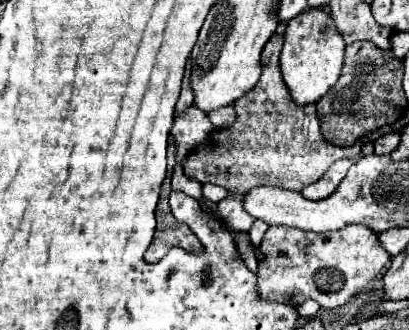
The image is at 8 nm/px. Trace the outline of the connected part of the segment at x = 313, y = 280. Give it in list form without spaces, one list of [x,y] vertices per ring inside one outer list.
[[[272,225],[262,239],[260,251],[264,255],[256,271],[256,289],[260,297],[292,307],[302,305],[306,299],[314,299],[320,307],[336,309],[348,303],[390,263],[390,255],[380,247],[372,229],[364,229],[364,225],[348,225],[328,233]]]

